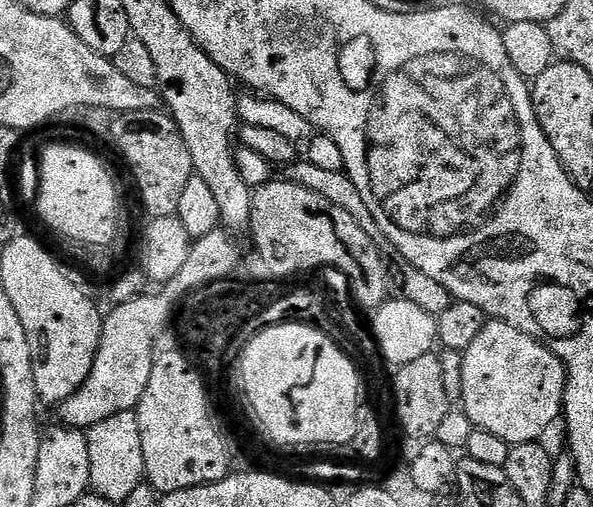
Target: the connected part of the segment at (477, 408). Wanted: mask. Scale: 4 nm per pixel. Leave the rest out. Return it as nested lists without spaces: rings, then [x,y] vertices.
[[[490,319],[479,330],[475,342],[460,357],[461,360],[461,404],[465,407],[465,416],[473,423],[474,429],[495,434],[508,444],[536,444],[541,435],[560,421],[565,407],[565,382],[567,373],[565,363],[546,344],[533,336],[515,330],[502,320]]]

